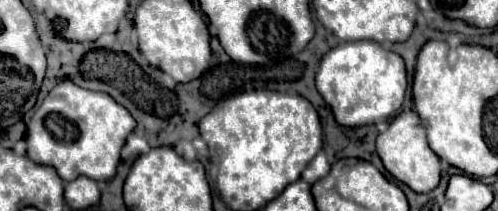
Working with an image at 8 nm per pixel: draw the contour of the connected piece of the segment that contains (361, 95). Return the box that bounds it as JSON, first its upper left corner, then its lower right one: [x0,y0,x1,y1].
[316,42,406,126]

